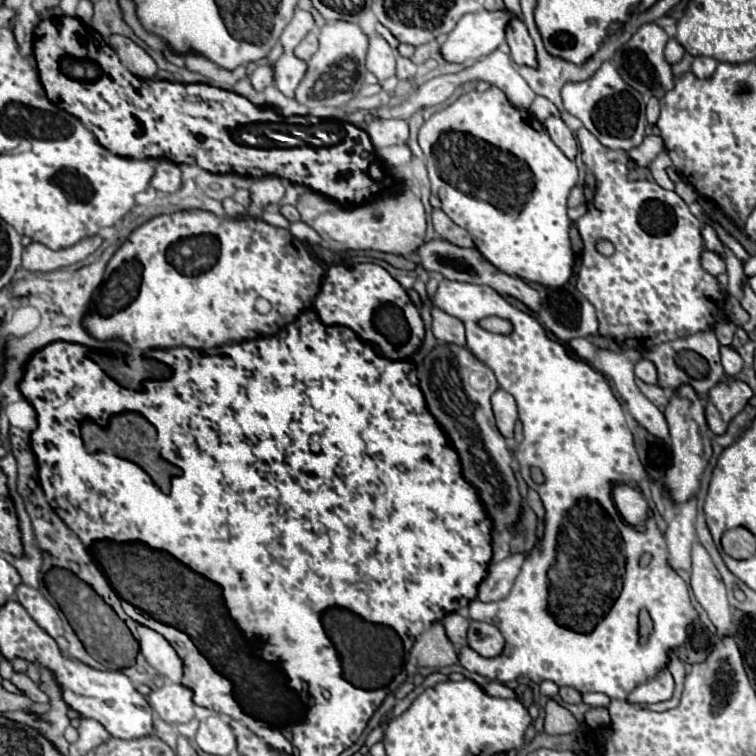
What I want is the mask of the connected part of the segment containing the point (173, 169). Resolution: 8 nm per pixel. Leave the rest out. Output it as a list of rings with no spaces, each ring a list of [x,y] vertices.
[[[158,160],[154,178],[150,180],[150,186],[154,190],[162,190],[162,192],[176,192],[180,188],[182,180],[180,180],[180,168],[170,162],[170,160]]]

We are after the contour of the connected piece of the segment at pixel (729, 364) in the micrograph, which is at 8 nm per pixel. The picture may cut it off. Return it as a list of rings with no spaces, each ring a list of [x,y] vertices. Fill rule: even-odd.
[[[722,346],[722,366],[724,366],[724,372],[730,376],[734,376],[742,370],[742,358],[738,356],[738,352],[734,348]]]

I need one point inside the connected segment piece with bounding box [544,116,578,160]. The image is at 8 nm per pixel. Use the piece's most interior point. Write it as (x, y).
(560, 133)

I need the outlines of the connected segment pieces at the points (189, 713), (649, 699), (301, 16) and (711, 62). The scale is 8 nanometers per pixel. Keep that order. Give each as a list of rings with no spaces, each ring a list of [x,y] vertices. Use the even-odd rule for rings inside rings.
[[[164,684],[148,696],[148,704],[170,724],[184,724],[194,718],[192,692],[180,684]]]
[[[664,668],[654,678],[650,678],[650,682],[642,682],[642,686],[638,686],[630,694],[630,702],[652,704],[652,702],[668,700],[672,696],[672,692],[674,692],[674,680],[672,680],[668,668]]]
[[[296,8],[294,18],[290,20],[290,24],[284,28],[284,32],[282,32],[282,36],[280,36],[280,42],[282,42],[284,50],[286,50],[286,52],[292,52],[292,50],[302,42],[302,38],[304,38],[310,30],[314,30],[314,26],[316,26],[316,24],[314,24],[312,14],[306,12],[306,10]]]
[[[696,56],[694,62],[692,62],[692,72],[698,76],[698,78],[708,78],[714,74],[716,70],[716,60],[714,58],[708,58],[708,56]]]

